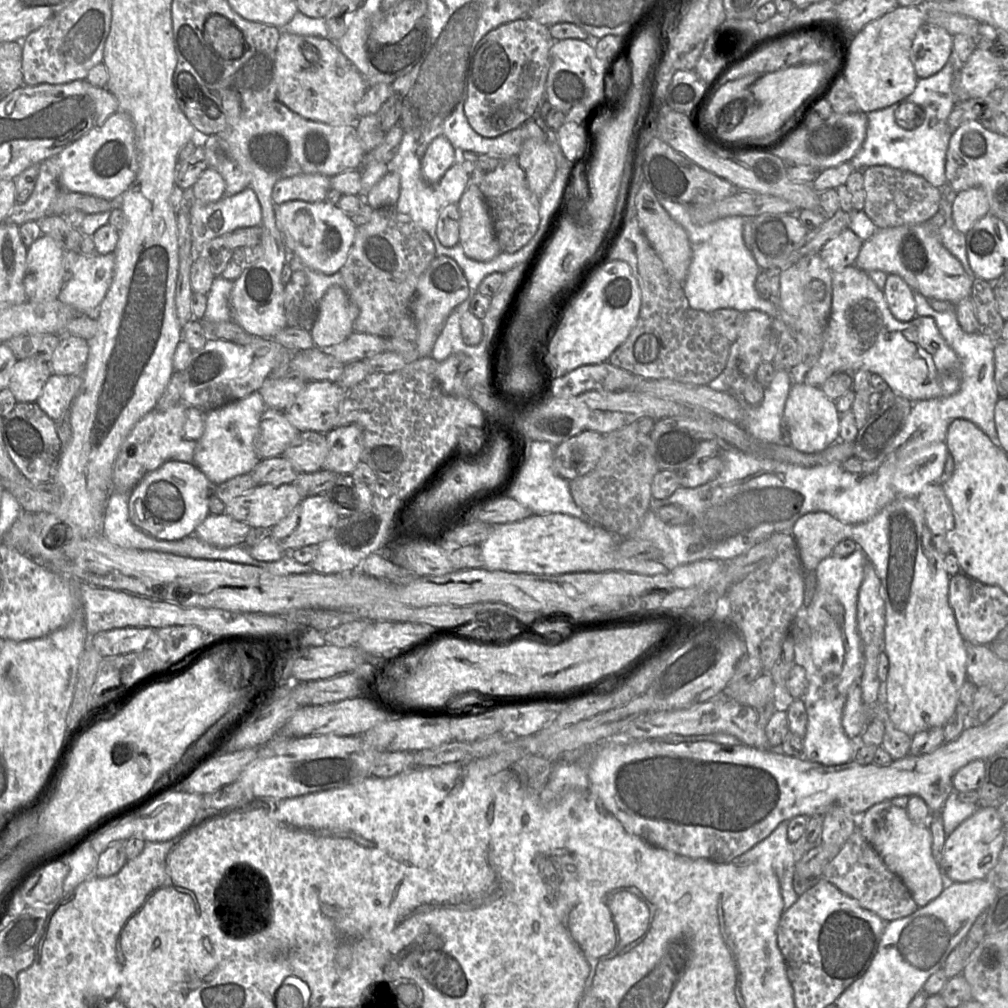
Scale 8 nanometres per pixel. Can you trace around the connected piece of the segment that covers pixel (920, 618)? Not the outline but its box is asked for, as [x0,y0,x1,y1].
[791,497,967,737]

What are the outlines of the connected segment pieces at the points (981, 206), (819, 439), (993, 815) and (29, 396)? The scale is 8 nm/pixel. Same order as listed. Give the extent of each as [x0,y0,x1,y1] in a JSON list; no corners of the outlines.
[[952,187,989,234],[784,382,840,454],[941,807,1004,883],[8,358,52,403]]

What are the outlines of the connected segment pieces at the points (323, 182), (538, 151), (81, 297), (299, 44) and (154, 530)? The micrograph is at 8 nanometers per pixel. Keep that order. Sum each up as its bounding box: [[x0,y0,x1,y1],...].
[[272,174,331,204],[516,139,556,198],[58,253,114,316],[275,31,368,125],[128,460,214,541]]

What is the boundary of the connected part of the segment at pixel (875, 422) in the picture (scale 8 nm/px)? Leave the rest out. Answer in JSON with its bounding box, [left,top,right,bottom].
[853,388,913,461]

